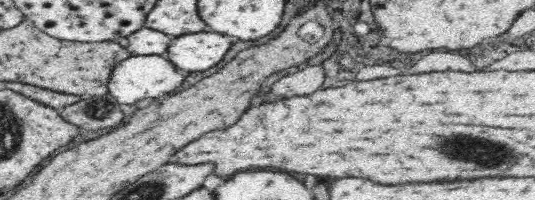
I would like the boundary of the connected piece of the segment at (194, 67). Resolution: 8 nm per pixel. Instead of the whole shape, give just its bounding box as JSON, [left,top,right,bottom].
[165,33,230,73]

